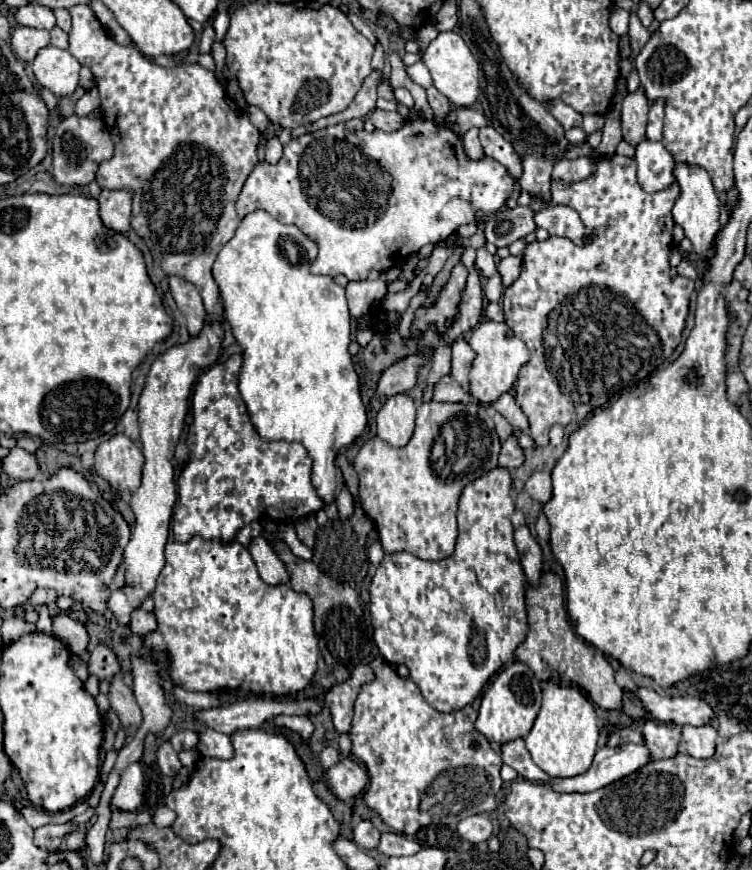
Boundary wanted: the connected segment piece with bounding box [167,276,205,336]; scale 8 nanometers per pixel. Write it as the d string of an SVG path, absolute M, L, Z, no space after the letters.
M167 276L167 280L169 280L169 290L171 290L171 296L173 296L177 308L187 318L189 334L191 336L197 334L201 330L203 318L205 318L203 300L201 300L197 288L191 282L187 282L187 280L179 278L179 276Z

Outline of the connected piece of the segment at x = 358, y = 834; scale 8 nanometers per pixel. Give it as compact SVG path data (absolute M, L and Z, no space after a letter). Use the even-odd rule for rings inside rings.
M361 820L361 822L353 828L353 834L355 834L357 846L363 846L363 848L369 848L369 850L377 848L379 838L381 838L379 830L377 830L369 820Z

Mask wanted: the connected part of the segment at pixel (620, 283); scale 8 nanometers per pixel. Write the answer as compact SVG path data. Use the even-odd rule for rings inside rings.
M621 154L597 156L595 172L589 178L571 184L551 180L549 200L531 198L534 213L557 204L571 206L581 214L583 224L595 232L595 240L583 248L557 236L529 244L523 254L519 278L503 294L505 322L517 338L523 338L531 354L531 362L523 366L517 378L515 400L529 418L531 438L537 446L549 442L549 428L553 424L565 426L583 420L589 412L609 402L613 394L649 378L669 360L681 342L695 284L683 276L669 276L669 252L675 226L671 208L679 198L679 184L673 182L665 190L645 192L635 172L633 158Z

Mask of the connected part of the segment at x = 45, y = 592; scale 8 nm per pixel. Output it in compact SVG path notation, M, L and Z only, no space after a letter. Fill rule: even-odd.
M37 588L37 590L33 592L33 596L29 598L29 602L31 602L33 606L41 606L41 604L53 604L53 602L57 602L57 598L59 598L59 594L57 594L55 590Z

